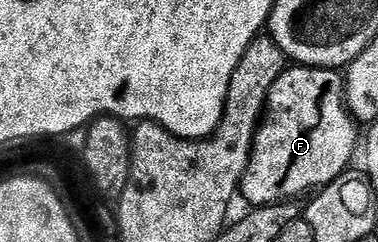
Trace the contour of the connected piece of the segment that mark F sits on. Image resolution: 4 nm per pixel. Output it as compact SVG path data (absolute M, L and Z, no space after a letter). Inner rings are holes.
M291 65L282 73L280 80L276 80L276 84L272 84L272 92L266 101L266 109L263 113L262 120L258 124L258 133L254 135L254 147L250 149L250 163L246 165L246 171L242 177L240 187L240 198L243 198L247 203L247 207L253 208L256 206L271 206L277 202L285 202L287 200L301 199L301 194L309 195L311 192L317 192L322 187L327 186L330 182L335 182L337 178L341 178L347 173L350 161L354 158L354 149L359 149L360 138L358 142L358 130L353 118L350 116L349 110L346 109L346 91L344 89L344 78L337 69L323 68L321 66L299 66Z

